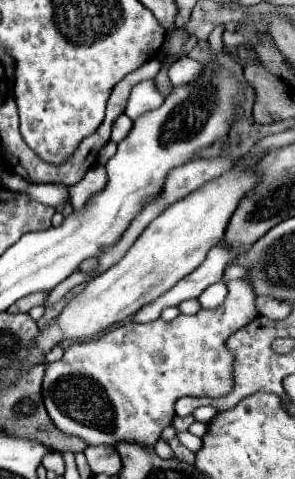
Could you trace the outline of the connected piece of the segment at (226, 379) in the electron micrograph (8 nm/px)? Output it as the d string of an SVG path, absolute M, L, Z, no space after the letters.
M231 280L227 282L227 300L215 310L201 310L193 316L179 314L175 320L153 320L147 324L125 324L105 336L71 344L63 358L55 364L47 364L43 380L43 400L45 408L55 422L55 426L65 432L95 444L117 444L121 440L135 440L139 444L153 446L163 428L173 420L173 406L181 396L225 396L233 388L233 352L225 346L227 338L243 328L257 316L255 292L251 280Z

